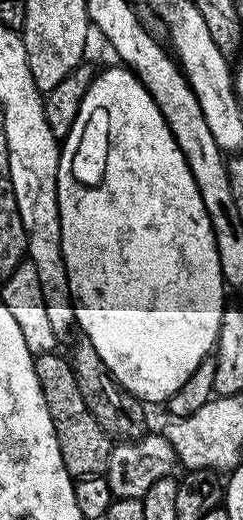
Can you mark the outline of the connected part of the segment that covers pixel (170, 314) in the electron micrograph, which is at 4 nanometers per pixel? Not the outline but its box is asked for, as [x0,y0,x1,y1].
[57,65,227,404]

